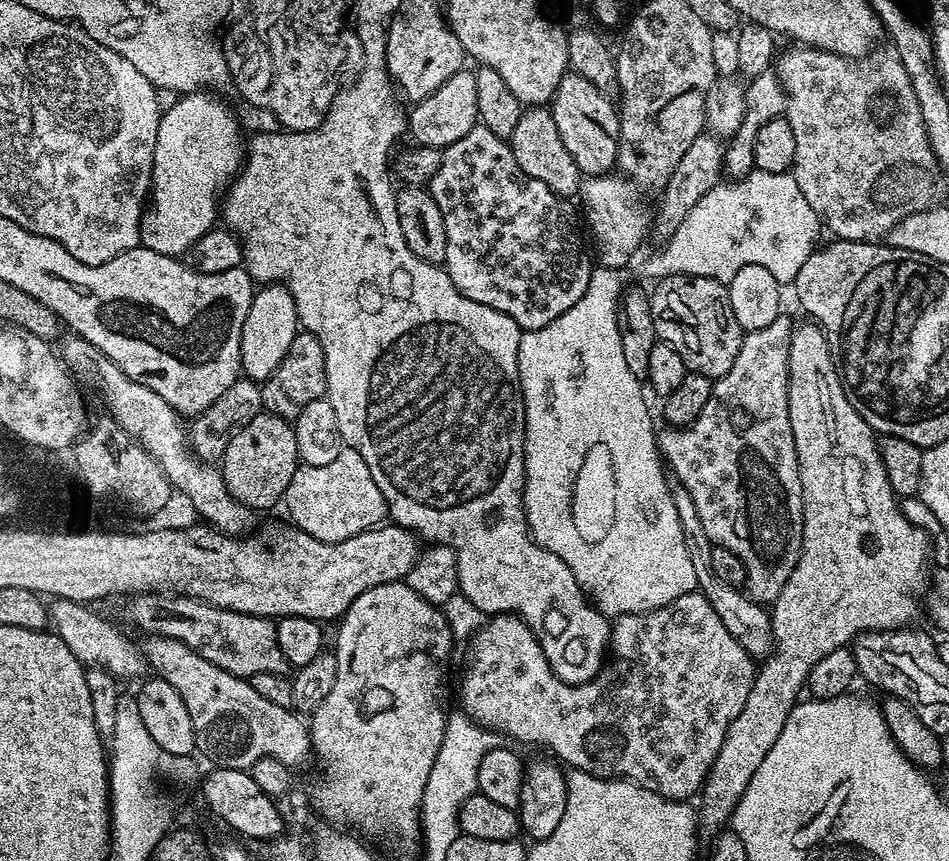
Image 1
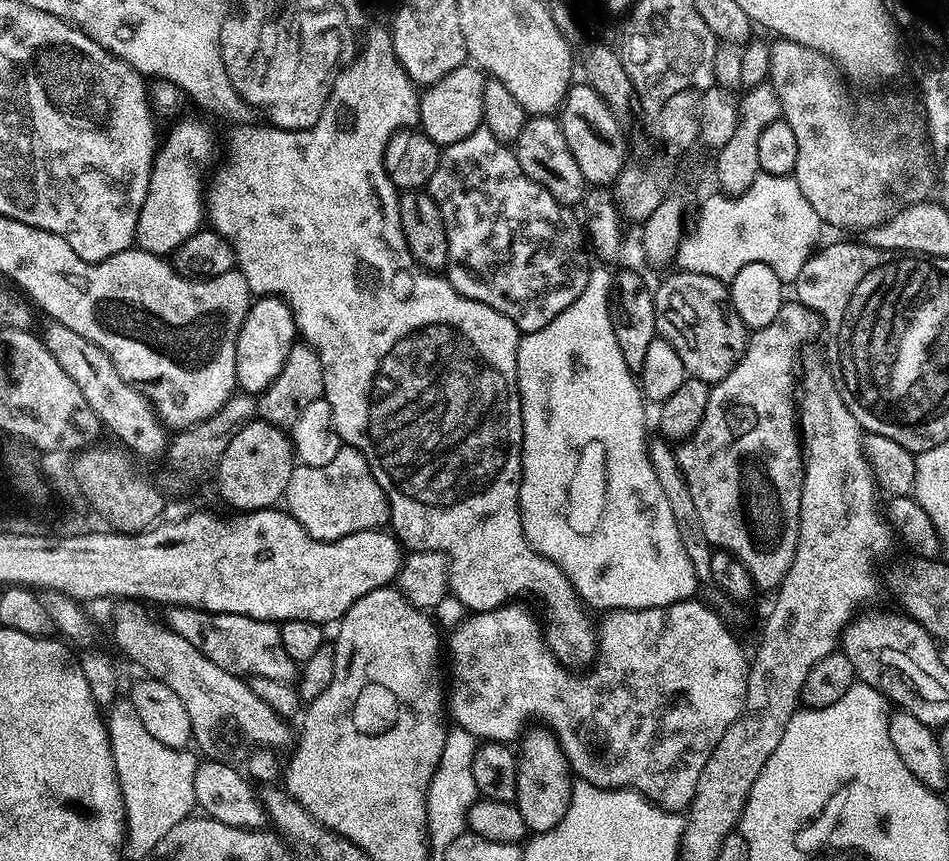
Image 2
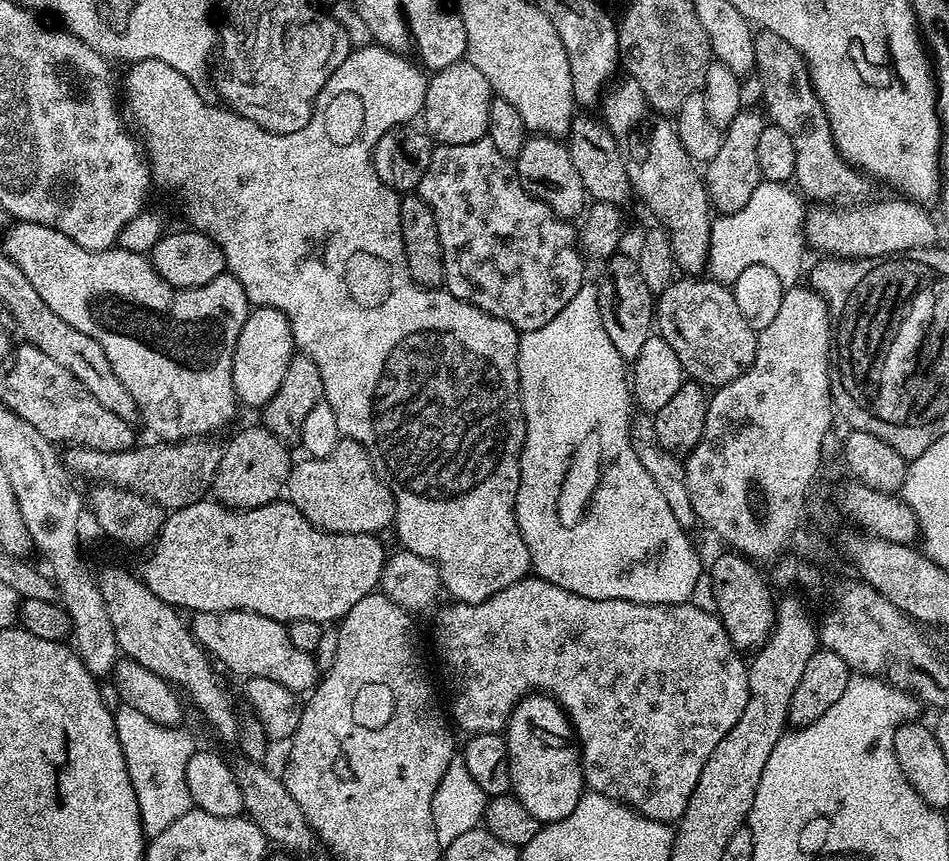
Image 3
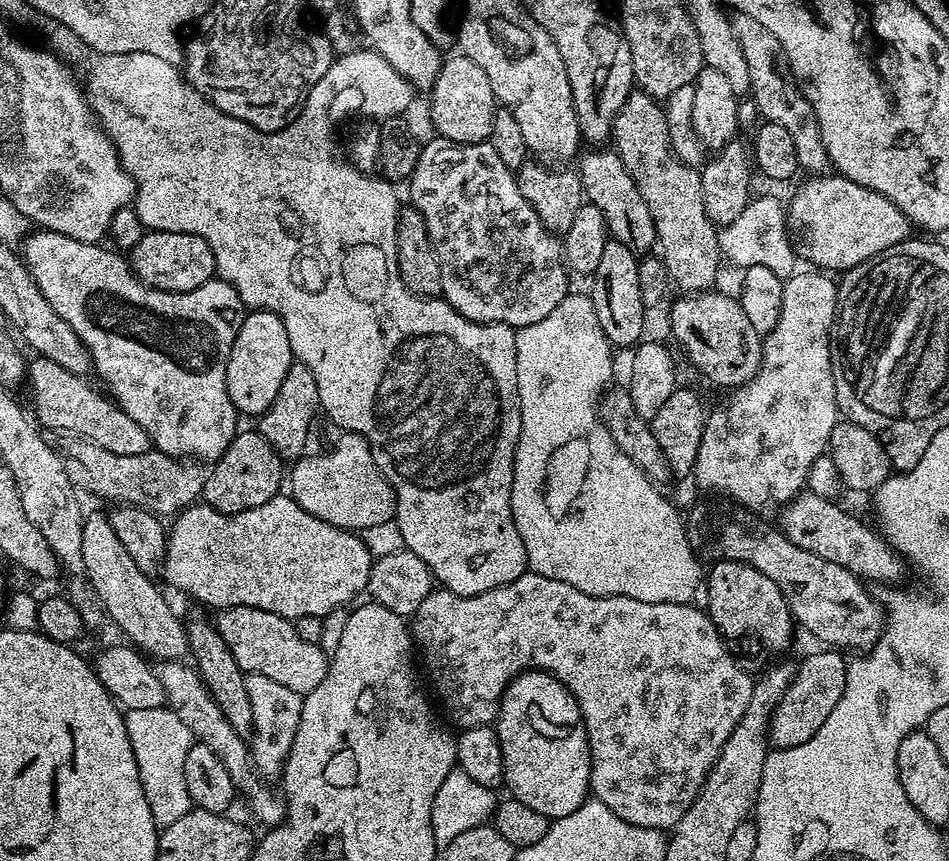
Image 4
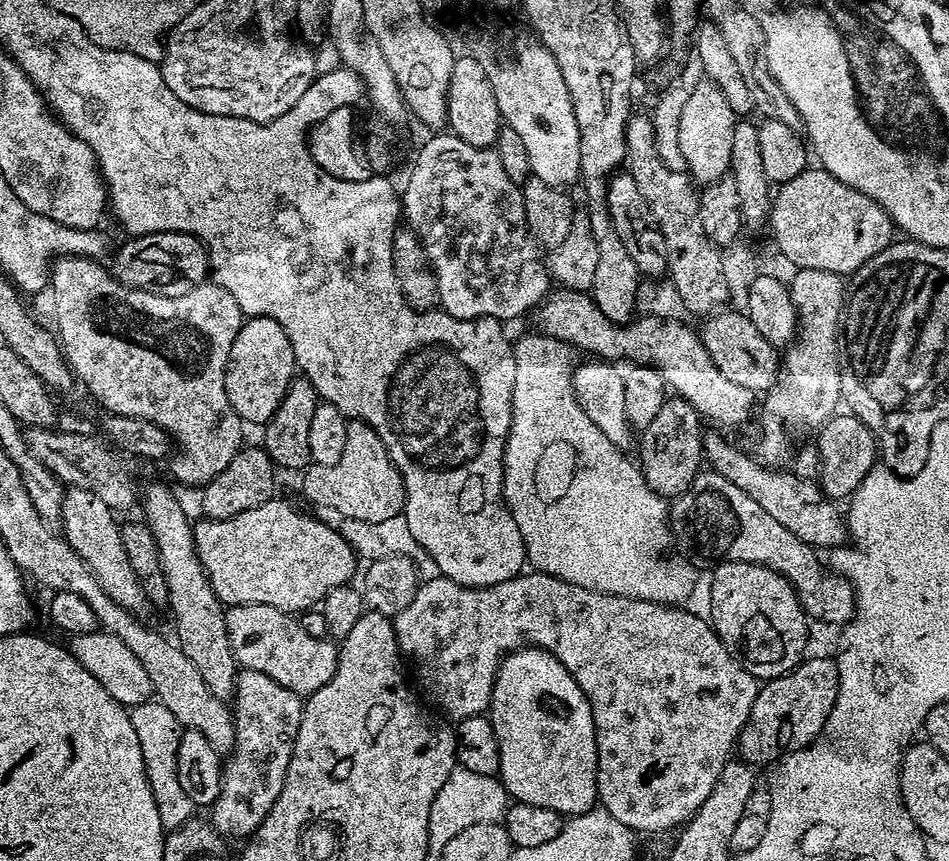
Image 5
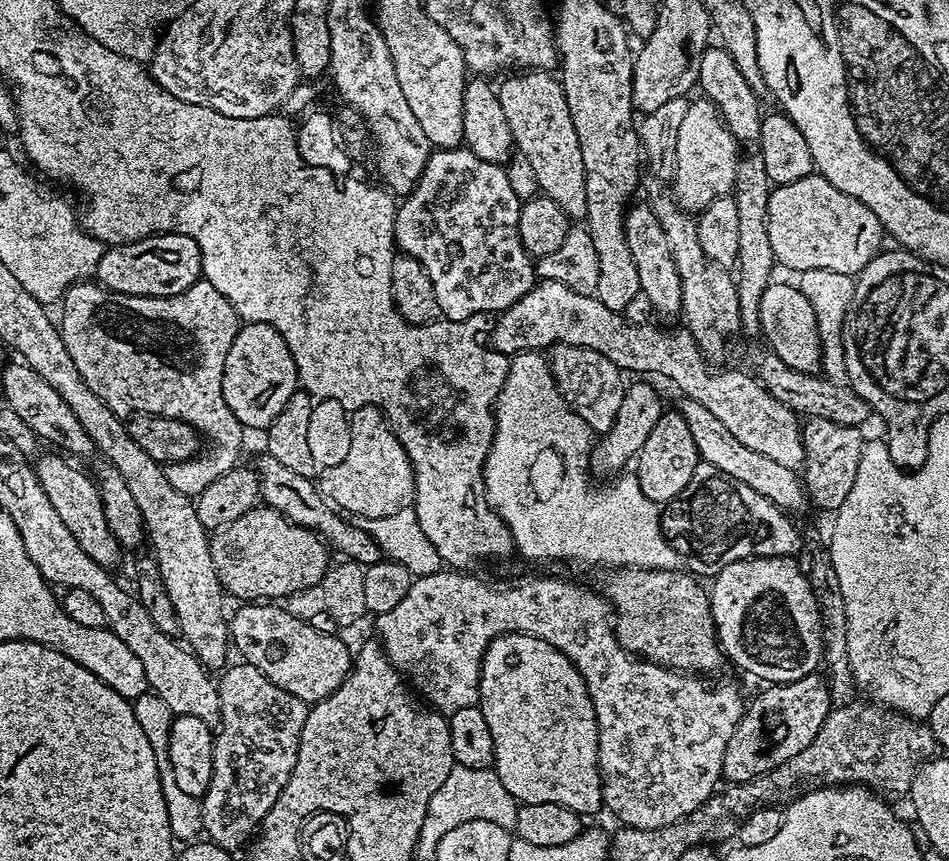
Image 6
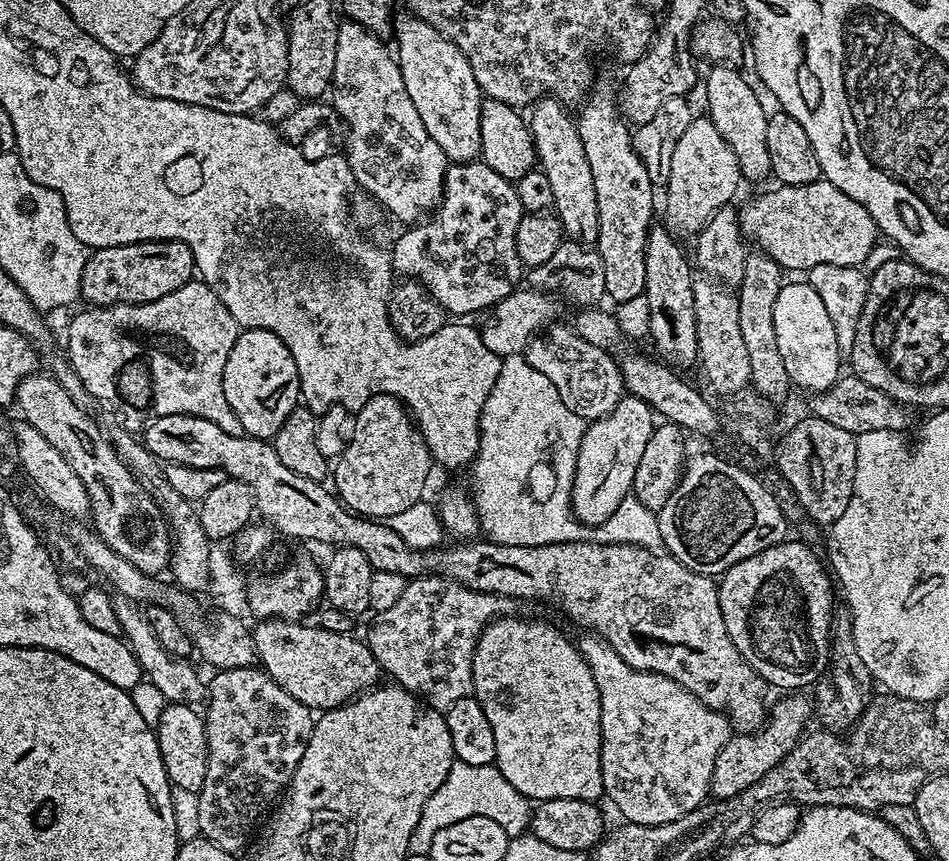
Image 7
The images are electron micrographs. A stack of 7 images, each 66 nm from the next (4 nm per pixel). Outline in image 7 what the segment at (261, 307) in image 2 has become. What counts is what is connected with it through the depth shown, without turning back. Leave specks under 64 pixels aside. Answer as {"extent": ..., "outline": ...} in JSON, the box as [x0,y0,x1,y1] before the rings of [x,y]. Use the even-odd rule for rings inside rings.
{"extent":[222,328,302,441],"outline":[[[246,328],[234,342],[230,358],[226,358],[226,370],[222,370],[222,390],[230,410],[238,414],[245,433],[258,440],[271,441],[278,434],[282,422],[298,407],[302,397],[298,366],[294,366],[294,354],[286,350],[286,342],[278,334],[257,328]]]}

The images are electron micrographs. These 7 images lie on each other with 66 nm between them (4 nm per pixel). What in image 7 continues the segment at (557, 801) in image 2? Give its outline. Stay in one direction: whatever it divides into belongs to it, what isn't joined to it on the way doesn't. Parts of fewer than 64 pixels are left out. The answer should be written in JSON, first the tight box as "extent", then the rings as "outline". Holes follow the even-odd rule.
{"extent":[472,614,604,802],"outline":[[[504,614],[486,625],[476,640],[476,649],[472,659],[472,691],[482,710],[486,710],[486,718],[490,722],[490,730],[494,730],[494,746],[496,747],[495,766],[518,790],[527,796],[529,801],[539,802],[554,798],[574,798],[575,800],[599,801],[604,796],[604,783],[600,769],[600,699],[598,686],[594,686],[594,674],[590,674],[590,666],[586,666],[586,658],[580,653],[579,647],[572,644],[552,624],[544,620],[527,620],[521,614]]]}

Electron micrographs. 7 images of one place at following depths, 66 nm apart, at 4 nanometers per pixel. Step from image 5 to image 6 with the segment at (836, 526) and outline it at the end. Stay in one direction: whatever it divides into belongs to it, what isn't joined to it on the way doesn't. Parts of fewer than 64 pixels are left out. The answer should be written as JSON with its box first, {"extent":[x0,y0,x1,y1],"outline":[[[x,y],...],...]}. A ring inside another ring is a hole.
{"extent":[678,398,809,514],"outline":[[[687,398],[681,399],[680,402],[678,411],[686,420],[686,426],[690,426],[690,438],[694,438],[694,446],[703,463],[718,466],[722,474],[730,474],[730,478],[738,478],[738,482],[744,482],[746,486],[750,486],[750,490],[758,490],[762,498],[774,502],[774,506],[784,512],[797,514],[796,512],[802,511],[804,507],[809,507],[808,493],[801,477],[795,471],[786,469],[781,463],[738,442],[721,420],[710,414],[701,402]]]}

